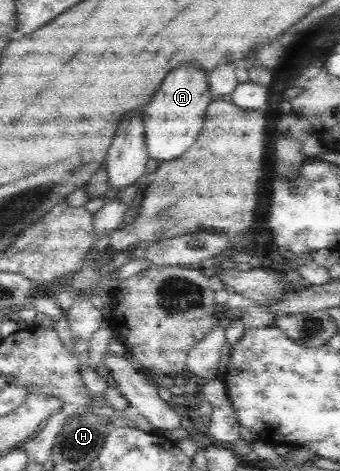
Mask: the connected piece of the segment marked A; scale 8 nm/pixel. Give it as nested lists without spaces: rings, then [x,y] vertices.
[[[180,66],[174,68],[162,82],[160,92],[152,98],[152,102],[144,110],[144,144],[149,158],[159,163],[174,160],[182,156],[198,138],[204,122],[204,112],[212,101],[208,92],[206,76],[196,66]]]

